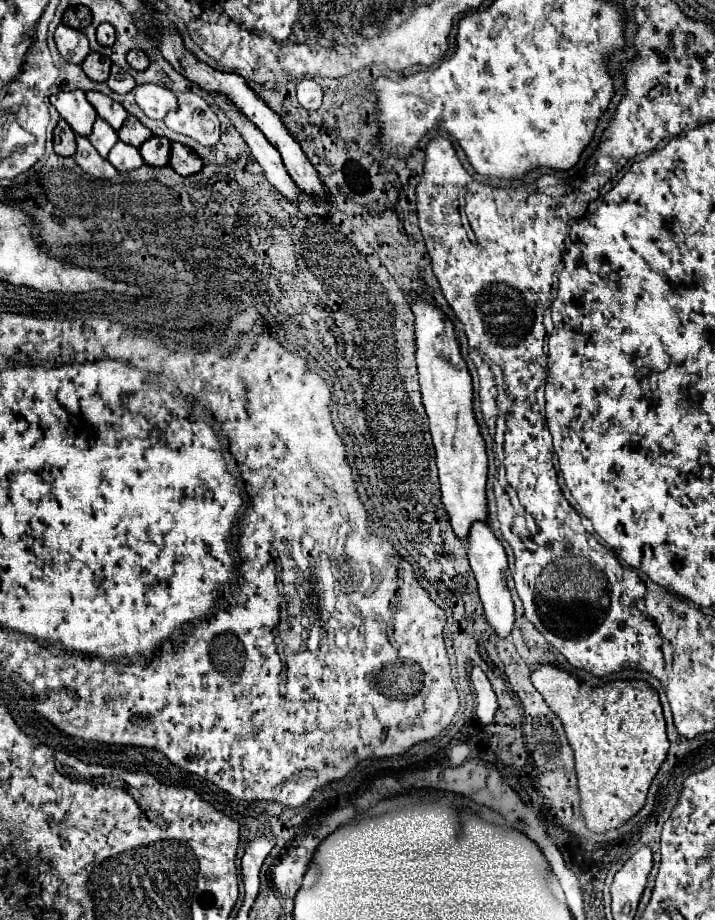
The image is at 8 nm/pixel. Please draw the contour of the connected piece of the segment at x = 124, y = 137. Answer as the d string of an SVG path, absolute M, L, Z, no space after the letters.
M128 116L126 124L124 124L124 126L120 128L120 132L118 132L118 138L120 138L122 142L132 144L132 146L136 146L136 148L138 148L142 142L146 142L150 136L152 136L152 132L150 132L146 126L142 126L140 120L134 118L134 116Z

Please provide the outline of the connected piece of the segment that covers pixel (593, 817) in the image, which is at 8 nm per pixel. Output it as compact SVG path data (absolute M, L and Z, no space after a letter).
M538 664L532 670L532 684L562 720L574 750L586 826L594 832L622 826L644 806L652 778L670 748L658 692L644 680L612 680L604 686L582 684L574 674L554 664Z

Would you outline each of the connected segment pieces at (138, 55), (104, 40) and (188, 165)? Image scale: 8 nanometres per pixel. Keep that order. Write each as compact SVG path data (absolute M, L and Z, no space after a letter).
M130 50L128 52L128 64L134 70L146 70L148 68L148 56L142 50Z
M108 22L100 24L98 30L96 30L96 38L98 38L98 42L102 46L112 46L114 44L114 28L112 28L112 24L108 24Z
M172 144L172 152L170 152L170 166L180 174L180 176L190 176L202 170L202 160L200 156L184 146L184 144Z

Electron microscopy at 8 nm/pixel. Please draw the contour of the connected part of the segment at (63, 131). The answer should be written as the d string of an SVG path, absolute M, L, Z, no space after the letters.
M60 120L58 126L54 128L54 152L60 156L72 156L76 152L76 142L74 142L74 132L68 126L66 120Z

